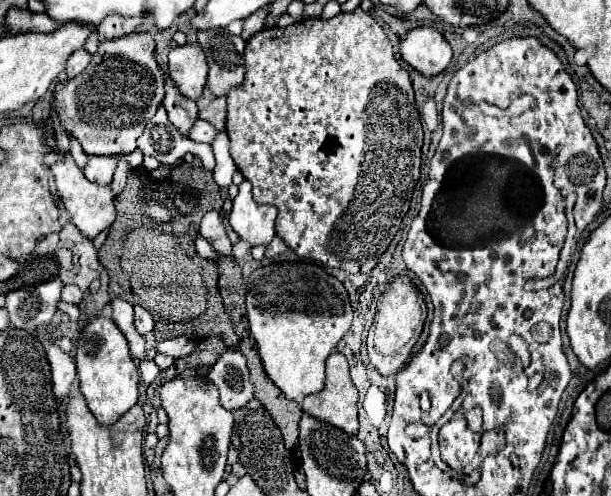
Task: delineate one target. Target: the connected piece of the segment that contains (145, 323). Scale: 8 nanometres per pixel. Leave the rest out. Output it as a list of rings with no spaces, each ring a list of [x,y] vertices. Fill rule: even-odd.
[[[134,306],[134,326],[138,330],[138,334],[148,334],[154,328],[154,320],[150,316],[148,310],[144,310],[142,306]]]

